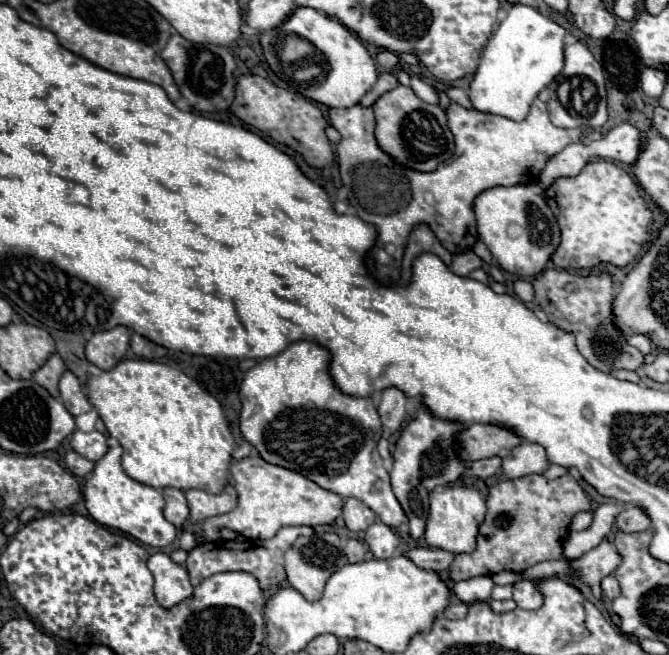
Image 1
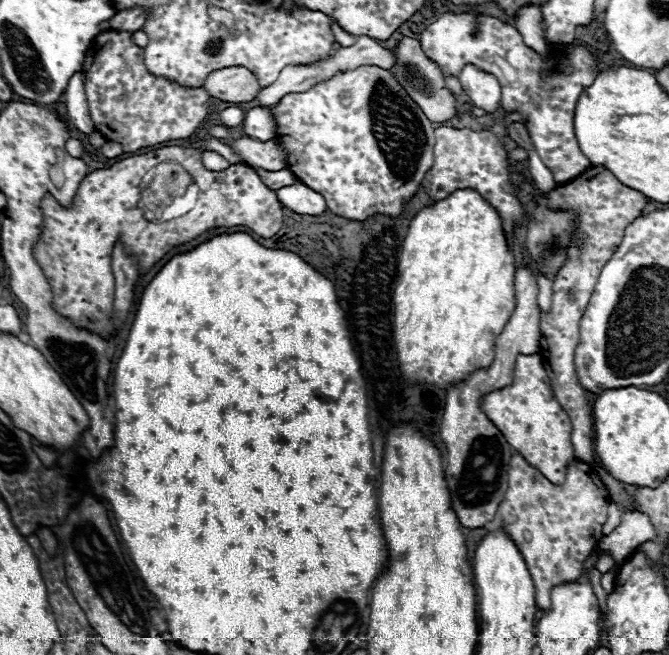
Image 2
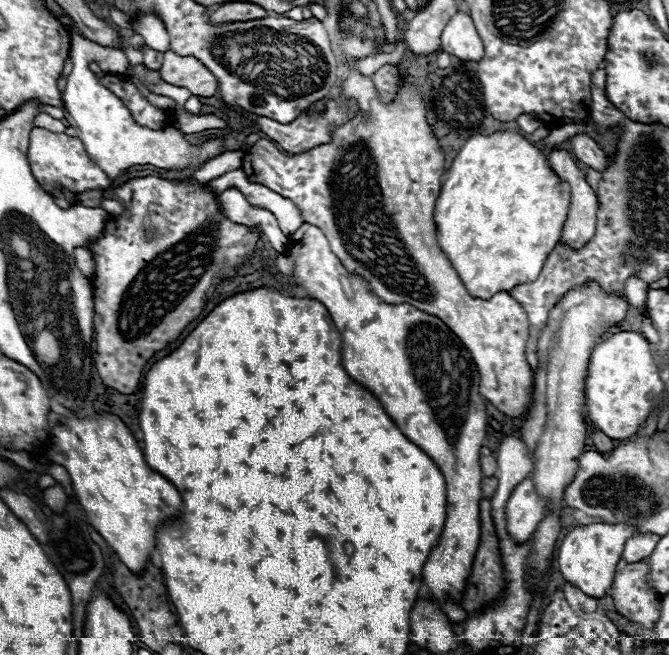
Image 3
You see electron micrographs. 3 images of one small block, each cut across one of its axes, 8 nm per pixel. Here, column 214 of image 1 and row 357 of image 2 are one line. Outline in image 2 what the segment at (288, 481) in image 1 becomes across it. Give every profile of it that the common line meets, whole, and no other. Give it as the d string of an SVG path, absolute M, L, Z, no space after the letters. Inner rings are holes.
M540 354L516 356L512 384L484 394L480 406L516 452L520 452L534 468L544 472L544 476L548 476L554 484L564 482L566 468L570 460L574 460L574 448L570 442L572 424L568 414L554 400Z

